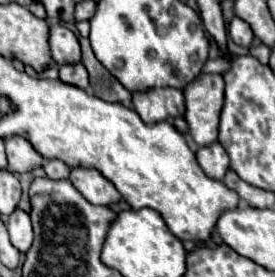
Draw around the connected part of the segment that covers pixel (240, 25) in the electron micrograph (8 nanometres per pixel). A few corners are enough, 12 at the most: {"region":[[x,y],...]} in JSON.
{"region":[[233,17],[229,35],[237,45],[249,47],[253,31],[245,21]]}

